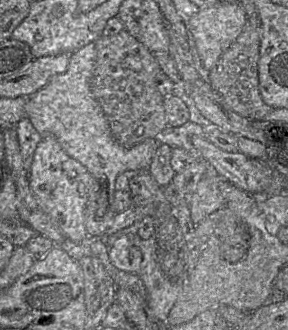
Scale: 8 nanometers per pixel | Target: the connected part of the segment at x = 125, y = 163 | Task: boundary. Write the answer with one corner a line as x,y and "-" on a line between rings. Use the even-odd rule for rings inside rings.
89,43
73,52
65,73
53,76
33,95
27,97
26,116
42,137
54,136
62,149
81,163
92,177
92,189
85,210
87,236
104,237
111,227
114,209
115,181
127,170
145,170
150,167
159,142
148,138
125,148
113,138
106,116
91,92
90,81
96,62
96,47

